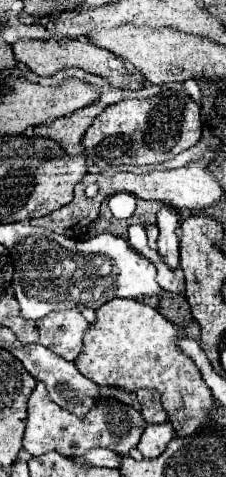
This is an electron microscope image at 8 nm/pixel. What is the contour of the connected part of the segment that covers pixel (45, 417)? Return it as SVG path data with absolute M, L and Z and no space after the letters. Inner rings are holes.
M38 382L28 400L28 426L24 436L24 450L30 456L42 456L46 452L58 452L64 456L82 456L92 448L108 448L126 456L128 450L136 448L144 432L144 426L146 422L140 412L136 412L132 406L112 400L98 402L98 406L90 410L90 416L86 416L86 422L82 422L80 418L74 418L74 414L70 414L68 410L56 406L46 394L42 382Z

